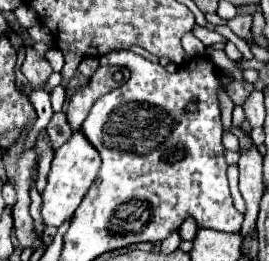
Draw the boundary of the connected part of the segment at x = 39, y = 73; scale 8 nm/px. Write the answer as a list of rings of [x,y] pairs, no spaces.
[[[28,46],[26,50],[26,60],[22,64],[22,74],[26,76],[28,84],[34,88],[34,90],[44,90],[44,84],[46,80],[50,78],[52,74],[52,66],[48,64],[48,60],[40,58],[32,46]]]

